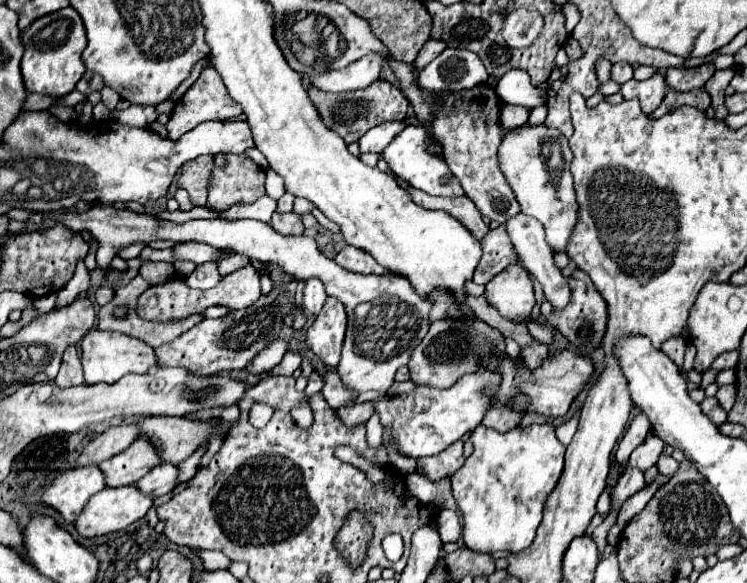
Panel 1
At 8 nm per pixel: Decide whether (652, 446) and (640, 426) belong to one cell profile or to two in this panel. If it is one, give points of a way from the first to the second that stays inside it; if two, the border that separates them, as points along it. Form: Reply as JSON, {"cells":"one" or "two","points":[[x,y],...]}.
{"cells":"two","points":[[616,460],[620,464],[622,464],[622,466],[625,466],[628,463],[631,453],[645,440],[645,437],[647,437],[647,435],[652,430]]}

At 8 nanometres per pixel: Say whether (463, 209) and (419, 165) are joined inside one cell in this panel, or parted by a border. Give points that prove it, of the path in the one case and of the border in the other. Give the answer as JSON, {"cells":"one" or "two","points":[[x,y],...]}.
{"cells":"two","points":[[396,178],[401,178],[406,181],[408,186],[424,191],[432,196],[446,198],[464,196]]}

